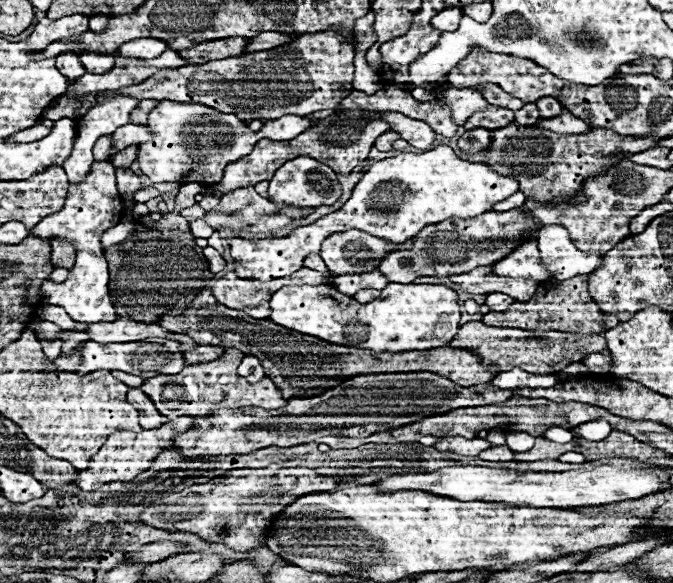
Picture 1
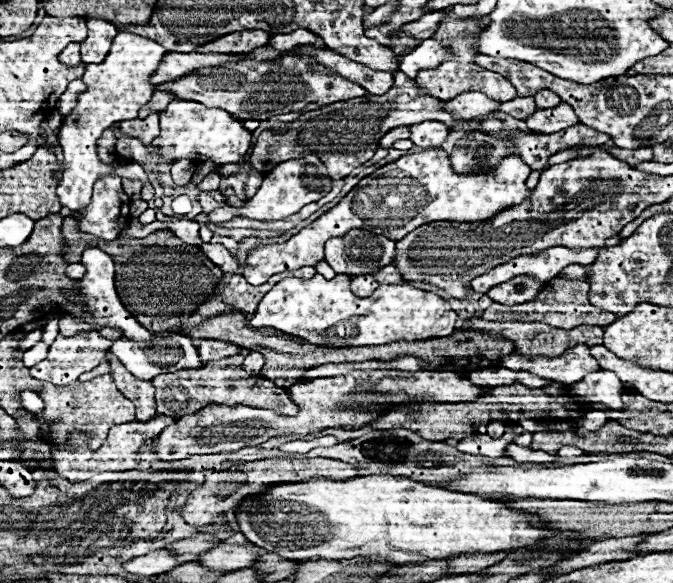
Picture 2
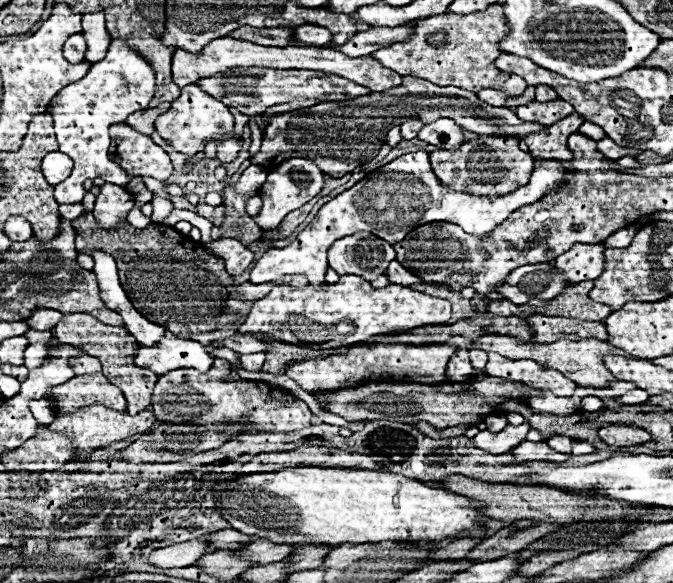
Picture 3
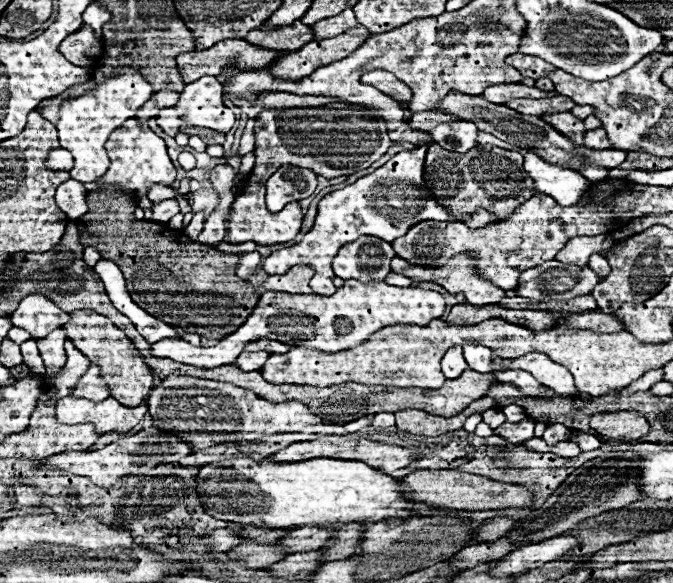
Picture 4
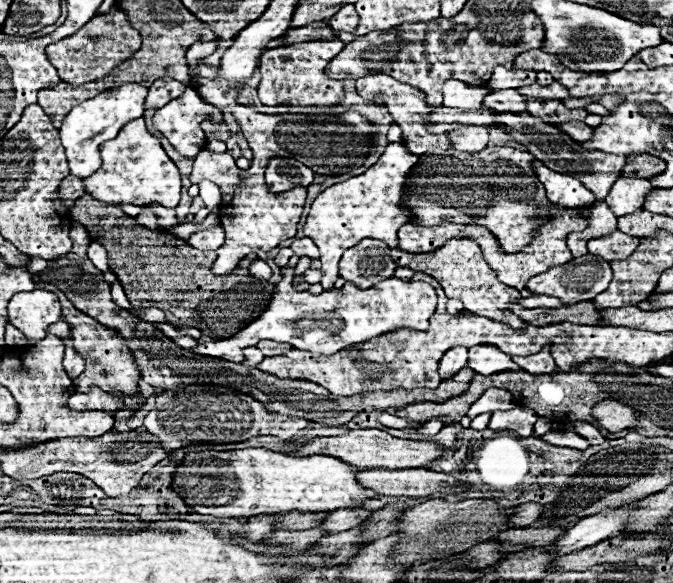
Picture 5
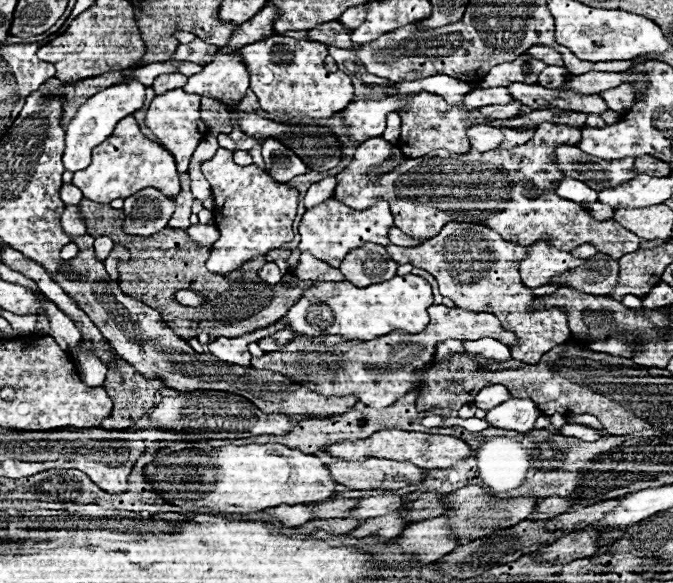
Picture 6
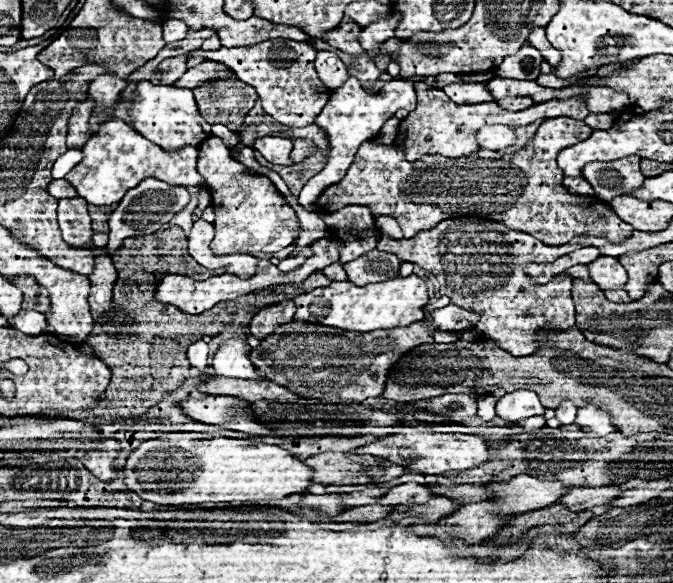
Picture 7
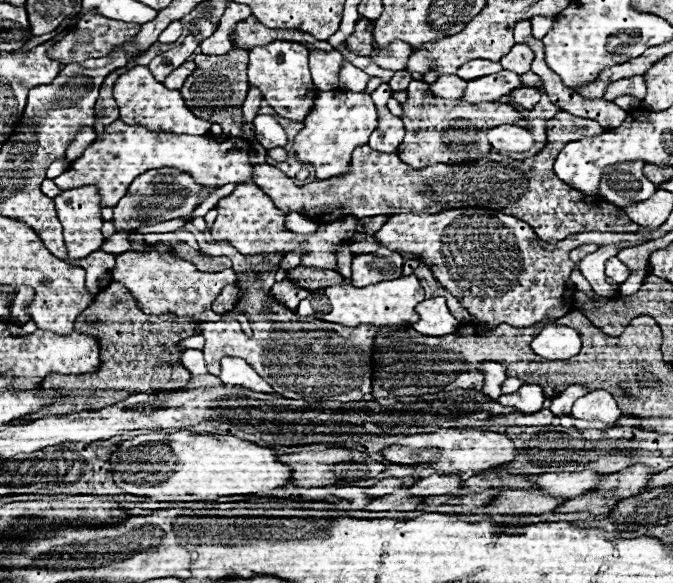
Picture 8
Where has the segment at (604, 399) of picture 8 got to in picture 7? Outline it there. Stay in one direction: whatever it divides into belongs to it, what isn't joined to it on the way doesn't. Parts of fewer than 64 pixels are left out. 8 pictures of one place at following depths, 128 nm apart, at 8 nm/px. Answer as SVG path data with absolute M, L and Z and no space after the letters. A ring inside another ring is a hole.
M586 404L586 406L578 408L578 416L576 416L574 424L580 426L580 430L586 436L592 436L592 438L606 436L606 434L616 430L612 426L612 418L604 410L600 410L598 406L594 406L594 404Z

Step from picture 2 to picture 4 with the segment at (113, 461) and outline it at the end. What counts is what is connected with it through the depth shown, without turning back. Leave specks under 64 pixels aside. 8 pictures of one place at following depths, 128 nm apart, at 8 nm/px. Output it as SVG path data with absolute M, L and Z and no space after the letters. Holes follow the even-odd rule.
M60 398L56 402L56 418L58 422L78 424L92 422L98 434L108 432L130 432L142 416L148 412L146 404L138 408L126 408L114 398L106 398L102 402L92 402L86 398Z

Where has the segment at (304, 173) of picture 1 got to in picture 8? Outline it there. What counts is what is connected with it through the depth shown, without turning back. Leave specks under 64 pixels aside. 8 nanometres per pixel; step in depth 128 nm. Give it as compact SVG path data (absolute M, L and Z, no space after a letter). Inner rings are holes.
M256 116L254 118L254 126L256 126L256 140L266 148L284 148L286 146L286 132L282 130L282 126L276 122L276 116Z

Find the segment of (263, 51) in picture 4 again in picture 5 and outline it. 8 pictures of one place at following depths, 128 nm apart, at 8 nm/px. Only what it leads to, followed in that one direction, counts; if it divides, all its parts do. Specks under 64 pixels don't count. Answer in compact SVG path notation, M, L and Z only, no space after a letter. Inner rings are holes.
M212 40L212 42L196 42L196 44L192 44L192 46L188 48L188 52L186 52L186 62L188 62L188 66L194 70L194 72L192 72L194 78L200 76L200 74L196 72L198 60L202 60L202 58L214 54L216 48L218 48L218 42L216 42L216 40Z

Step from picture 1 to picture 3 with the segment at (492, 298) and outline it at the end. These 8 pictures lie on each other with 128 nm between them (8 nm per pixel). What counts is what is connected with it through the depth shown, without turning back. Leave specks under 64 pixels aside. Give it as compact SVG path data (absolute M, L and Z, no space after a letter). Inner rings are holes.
M552 262L520 266L518 270L512 270L510 278L506 278L502 286L496 286L494 292L502 294L508 302L514 304L530 302L534 298L538 300L556 298L566 288L568 282L552 266L554 266Z

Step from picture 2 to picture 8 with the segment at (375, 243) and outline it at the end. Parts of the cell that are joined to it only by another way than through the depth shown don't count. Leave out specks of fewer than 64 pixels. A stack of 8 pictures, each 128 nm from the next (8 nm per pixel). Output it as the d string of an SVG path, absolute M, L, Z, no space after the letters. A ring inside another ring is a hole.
M378 248L372 254L360 254L352 260L352 284L358 288L374 282L386 282L402 276L402 256L388 248Z

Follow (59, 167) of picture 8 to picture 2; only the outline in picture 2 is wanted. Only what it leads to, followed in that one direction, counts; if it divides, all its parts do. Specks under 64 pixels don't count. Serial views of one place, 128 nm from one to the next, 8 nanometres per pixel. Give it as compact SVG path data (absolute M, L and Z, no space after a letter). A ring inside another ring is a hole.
M120 32L114 38L112 50L106 56L106 60L102 64L86 66L84 82L88 84L88 90L78 96L76 108L68 116L64 116L60 128L60 146L64 150L64 174L56 192L62 206L70 210L84 208L90 202L92 186L100 176L116 174L120 178L148 182L146 172L137 163L114 166L114 164L100 162L96 154L96 140L100 138L102 130L110 128L112 124L132 120L138 116L138 110L152 98L152 84L148 82L148 78L158 68L164 54L166 48L162 48L158 42L144 36ZM90 88L94 88L92 90L94 94L90 94Z

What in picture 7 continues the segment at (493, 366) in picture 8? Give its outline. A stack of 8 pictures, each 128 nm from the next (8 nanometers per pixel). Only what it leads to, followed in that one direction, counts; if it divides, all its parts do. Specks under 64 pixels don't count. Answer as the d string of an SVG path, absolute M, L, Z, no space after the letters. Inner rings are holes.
M485 395L478 399L478 412L477 416L478 418L482 418L482 420L492 420L494 416L496 416L495 412L495 405L498 399L492 398L492 395Z

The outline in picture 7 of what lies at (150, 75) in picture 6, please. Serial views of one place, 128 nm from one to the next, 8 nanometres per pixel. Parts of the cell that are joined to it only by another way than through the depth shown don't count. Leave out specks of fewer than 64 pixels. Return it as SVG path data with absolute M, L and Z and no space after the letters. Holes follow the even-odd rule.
M266 40L254 46L244 48L220 48L220 50L192 50L188 52L186 60L192 58L204 58L222 62L228 68L232 68L242 82L252 86L258 92L258 98L262 102L262 108L280 124L302 128L308 124L314 124L314 118L324 110L326 102L330 100L332 90L324 86L324 82L318 78L314 60L318 50L308 42L296 42L296 40ZM102 74L90 84L88 94L94 100L94 104L110 104L114 96L126 86L128 86L128 78L118 78L116 74Z

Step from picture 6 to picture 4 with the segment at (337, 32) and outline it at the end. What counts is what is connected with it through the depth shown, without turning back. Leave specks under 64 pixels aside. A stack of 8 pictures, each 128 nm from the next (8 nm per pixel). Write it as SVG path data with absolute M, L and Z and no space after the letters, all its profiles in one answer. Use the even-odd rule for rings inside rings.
M300 20L294 22L292 26L280 26L270 30L268 26L250 30L246 34L246 40L250 44L262 46L262 48L272 48L272 50L300 50L306 42L312 42L312 30L310 26L302 24Z

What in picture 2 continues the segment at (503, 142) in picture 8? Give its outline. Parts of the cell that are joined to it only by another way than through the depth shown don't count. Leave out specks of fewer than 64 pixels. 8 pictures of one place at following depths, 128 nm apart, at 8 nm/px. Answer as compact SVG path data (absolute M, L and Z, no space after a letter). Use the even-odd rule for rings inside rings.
M436 120L420 122L410 126L410 140L414 142L414 146L420 146L420 148L440 148L448 132L450 130L446 128L444 122L436 122Z

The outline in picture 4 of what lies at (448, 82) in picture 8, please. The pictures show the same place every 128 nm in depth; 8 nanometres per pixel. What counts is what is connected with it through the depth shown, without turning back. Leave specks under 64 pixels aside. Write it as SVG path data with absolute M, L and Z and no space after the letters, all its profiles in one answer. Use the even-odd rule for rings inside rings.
M556 94L554 98L542 98L542 100L512 100L506 106L524 116L548 116L558 112L570 112L576 104L570 102L570 98Z

